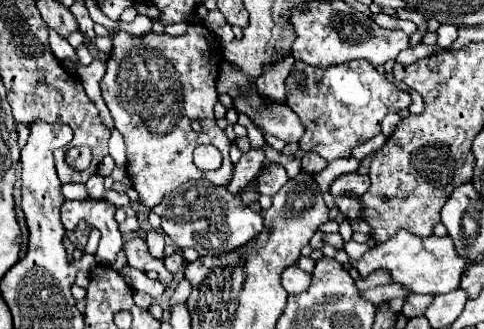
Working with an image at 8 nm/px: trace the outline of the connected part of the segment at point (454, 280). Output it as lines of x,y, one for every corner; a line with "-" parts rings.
398,231
392,239
374,245
372,251
368,251
358,261
352,259
352,265
358,269
360,277
366,277
368,273
376,269
388,269
392,273
392,279
410,287
412,293
428,293
428,295
440,295
450,293
452,289
460,287
460,279
466,269
464,257
456,255
456,247
452,247
452,239
448,235
444,237
416,237
410,231

